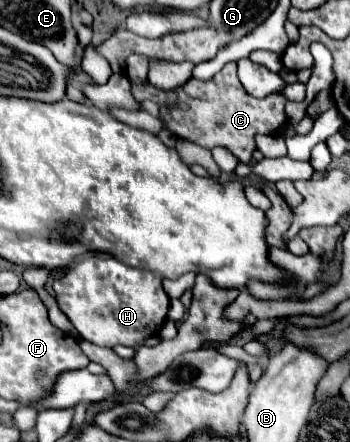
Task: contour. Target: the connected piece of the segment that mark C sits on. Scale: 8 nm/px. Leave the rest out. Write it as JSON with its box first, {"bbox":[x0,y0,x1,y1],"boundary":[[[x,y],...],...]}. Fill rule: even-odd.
{"bbox":[130,63,288,163],"boundary":[[[226,63],[222,67],[222,71],[218,71],[208,81],[190,79],[184,85],[180,85],[180,89],[174,89],[174,91],[156,89],[154,85],[148,85],[148,81],[142,81],[142,83],[130,81],[130,85],[132,85],[132,95],[138,103],[144,99],[150,99],[160,105],[160,115],[176,137],[188,139],[204,149],[226,147],[242,163],[252,161],[252,153],[256,149],[254,137],[258,133],[260,135],[278,135],[280,133],[278,129],[282,129],[288,121],[288,117],[284,113],[286,97],[280,93],[272,93],[270,97],[264,97],[264,99],[250,97],[236,77],[236,63]],[[174,101],[180,101],[180,103],[184,101],[188,105],[188,111],[162,109],[162,103],[174,103]]]}

